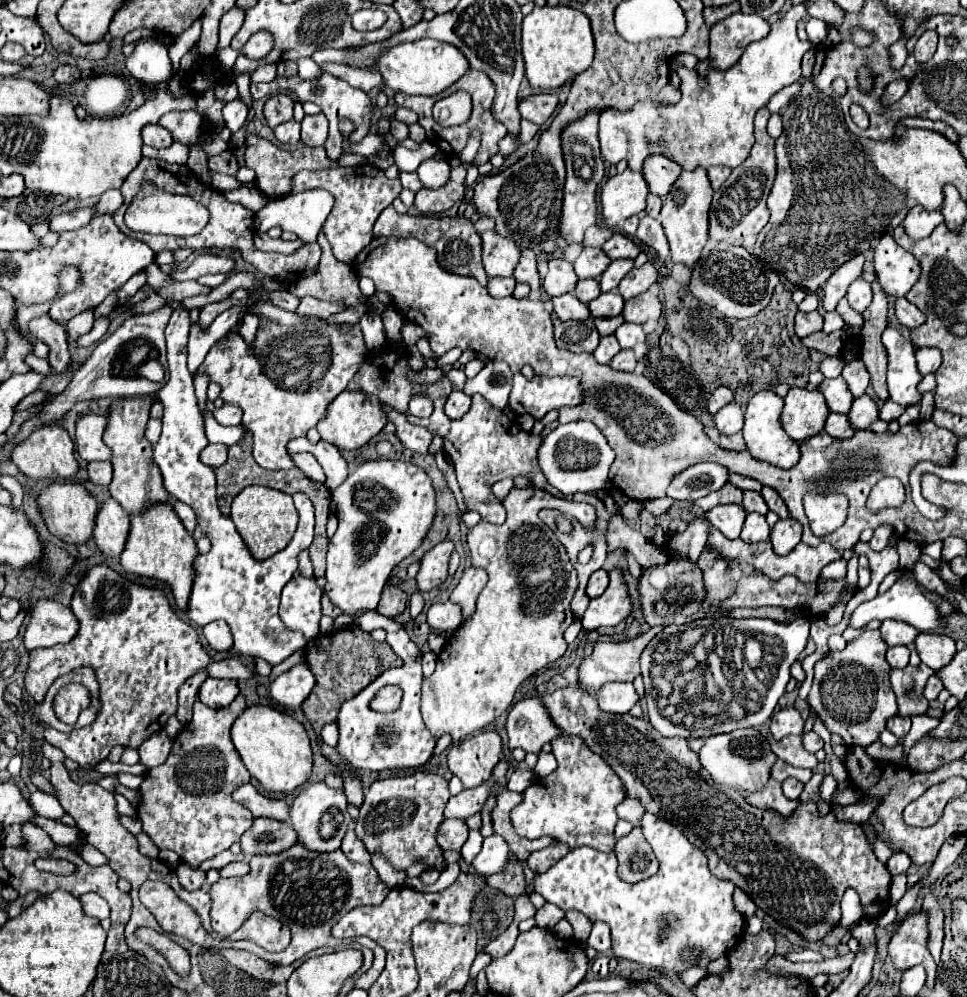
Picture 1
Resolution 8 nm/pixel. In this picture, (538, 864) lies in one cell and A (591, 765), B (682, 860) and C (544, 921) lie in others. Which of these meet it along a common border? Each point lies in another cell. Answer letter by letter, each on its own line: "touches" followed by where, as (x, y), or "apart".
A: touches (563, 842)
B: touches (555, 863)
C: apart

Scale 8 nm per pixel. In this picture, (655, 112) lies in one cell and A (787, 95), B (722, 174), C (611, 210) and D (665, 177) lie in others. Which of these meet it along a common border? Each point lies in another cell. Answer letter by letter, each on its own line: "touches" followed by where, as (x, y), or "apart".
A: touches (781, 88)
B: touches (720, 165)
C: touches (633, 170)
D: touches (665, 156)

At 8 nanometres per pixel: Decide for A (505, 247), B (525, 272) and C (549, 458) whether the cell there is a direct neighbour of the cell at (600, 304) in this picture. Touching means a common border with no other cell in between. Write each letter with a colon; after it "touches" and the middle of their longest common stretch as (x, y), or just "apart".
A: apart
B: apart
C: apart

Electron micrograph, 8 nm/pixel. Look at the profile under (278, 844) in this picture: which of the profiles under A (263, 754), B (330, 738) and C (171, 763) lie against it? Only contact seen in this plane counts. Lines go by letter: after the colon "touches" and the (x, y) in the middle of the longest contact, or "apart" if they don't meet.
A: apart
B: apart
C: touches (247, 829)

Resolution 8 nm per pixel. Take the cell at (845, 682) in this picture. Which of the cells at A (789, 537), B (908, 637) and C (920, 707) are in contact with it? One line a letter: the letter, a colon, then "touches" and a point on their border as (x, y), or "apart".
A: apart
B: touches (882, 638)
C: touches (893, 691)

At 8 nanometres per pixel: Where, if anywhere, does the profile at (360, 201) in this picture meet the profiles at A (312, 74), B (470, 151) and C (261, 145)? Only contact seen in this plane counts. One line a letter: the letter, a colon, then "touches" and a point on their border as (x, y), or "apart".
A: apart
B: apart
C: touches (323, 169)

